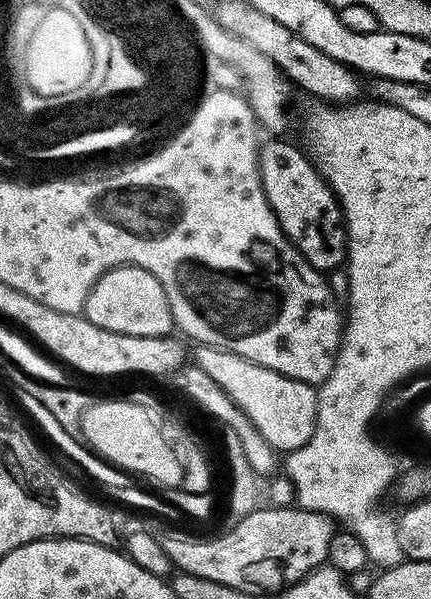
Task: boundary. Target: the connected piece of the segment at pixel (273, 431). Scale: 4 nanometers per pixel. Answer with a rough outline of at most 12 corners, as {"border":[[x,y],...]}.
{"border":[[202,346],[196,363],[268,438],[314,433],[315,385]]}

